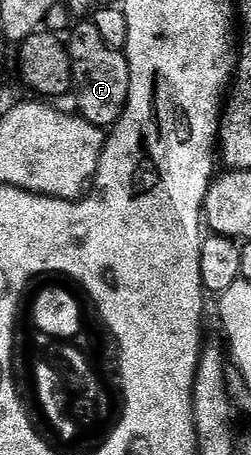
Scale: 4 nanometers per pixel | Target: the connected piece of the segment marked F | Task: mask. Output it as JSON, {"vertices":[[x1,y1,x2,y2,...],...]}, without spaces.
{"vertices":[[80,22,71,29,67,37,68,53,72,59,72,92,76,96,79,115,94,126,108,130,118,122,128,101,130,70,128,57,118,48,106,46,98,26]]}

